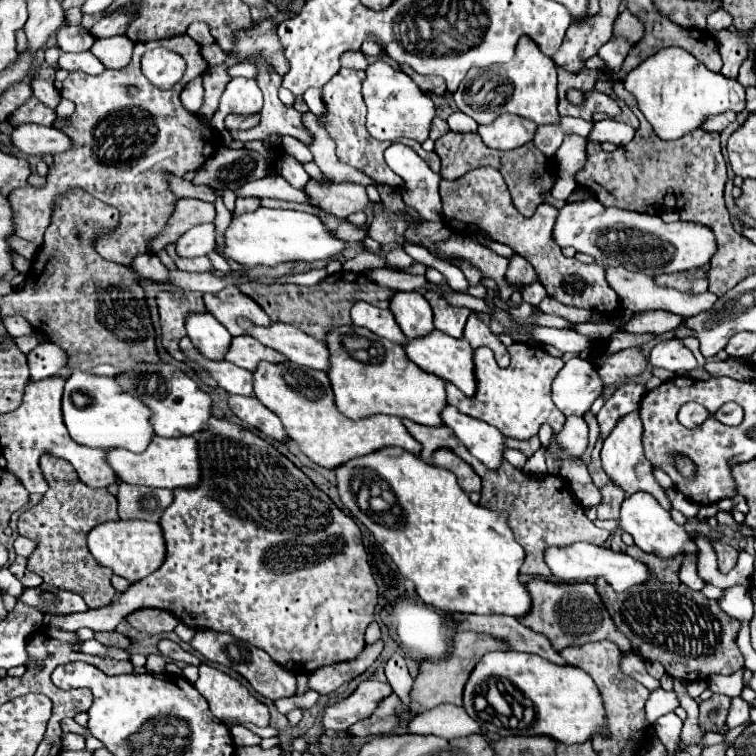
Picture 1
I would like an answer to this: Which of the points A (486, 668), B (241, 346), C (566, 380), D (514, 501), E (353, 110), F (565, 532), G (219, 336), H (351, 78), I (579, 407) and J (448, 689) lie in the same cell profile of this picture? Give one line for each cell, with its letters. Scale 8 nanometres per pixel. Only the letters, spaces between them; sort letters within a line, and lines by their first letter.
A
B
C I
D F
E H
G
J

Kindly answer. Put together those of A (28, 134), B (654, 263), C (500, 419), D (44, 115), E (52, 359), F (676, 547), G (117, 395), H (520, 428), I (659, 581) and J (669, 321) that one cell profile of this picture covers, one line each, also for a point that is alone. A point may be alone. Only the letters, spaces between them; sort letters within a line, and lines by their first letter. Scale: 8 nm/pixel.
A
B
C H
D
E
F
G
I
J

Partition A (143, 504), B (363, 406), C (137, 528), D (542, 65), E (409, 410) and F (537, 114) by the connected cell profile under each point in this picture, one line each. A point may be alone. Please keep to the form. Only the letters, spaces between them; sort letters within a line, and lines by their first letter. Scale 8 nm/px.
A
B E
C
D F

